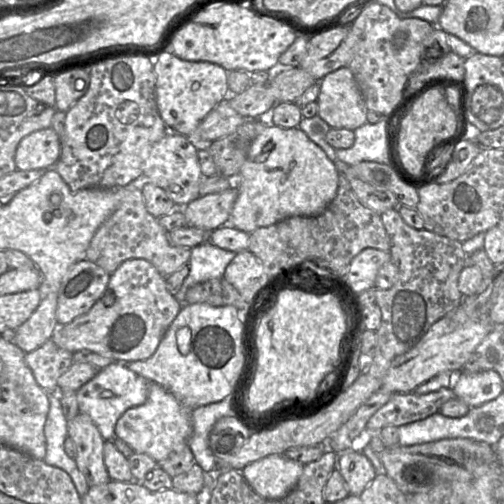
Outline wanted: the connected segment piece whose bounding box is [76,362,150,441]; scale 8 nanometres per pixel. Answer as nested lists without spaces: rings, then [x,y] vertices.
[[[112,362],[76,391],[79,412],[90,416],[104,440],[113,440],[117,420],[127,409],[146,401],[149,383],[131,371],[125,363]]]

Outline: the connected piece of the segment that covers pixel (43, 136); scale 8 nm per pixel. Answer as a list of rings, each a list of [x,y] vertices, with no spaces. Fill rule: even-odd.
[[[51,127],[24,137],[15,152],[17,170],[47,170],[53,168],[61,155],[60,136]]]

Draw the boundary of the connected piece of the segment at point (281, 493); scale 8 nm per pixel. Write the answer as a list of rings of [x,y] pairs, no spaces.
[[[272,454],[241,470],[248,485],[261,497],[277,500],[286,497],[297,485],[304,464],[283,454]]]

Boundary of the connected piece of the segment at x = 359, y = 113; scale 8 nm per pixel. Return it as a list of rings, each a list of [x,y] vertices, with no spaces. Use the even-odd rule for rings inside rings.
[[[341,67],[319,81],[317,115],[333,129],[354,131],[367,122],[367,106],[348,67]]]

